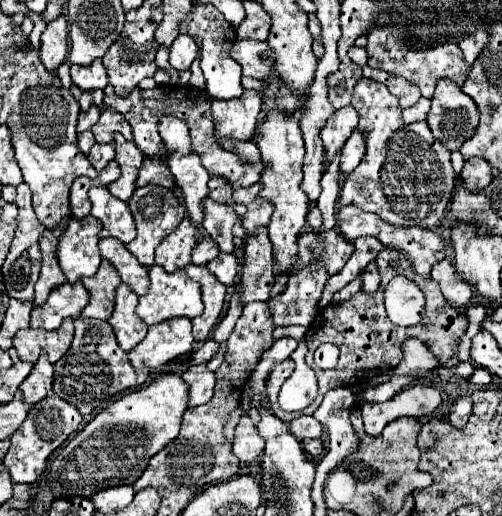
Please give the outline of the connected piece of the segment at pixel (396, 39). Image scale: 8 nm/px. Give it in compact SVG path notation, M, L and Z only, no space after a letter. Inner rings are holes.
M394 26L376 28L374 32L370 32L366 52L368 52L368 66L406 78L408 82L416 84L422 90L424 98L432 98L436 82L440 78L450 78L462 86L470 72L470 64L466 64L460 48L456 44L442 44L440 48L430 48L430 50L406 48L406 42L402 40L402 28L394 28Z

